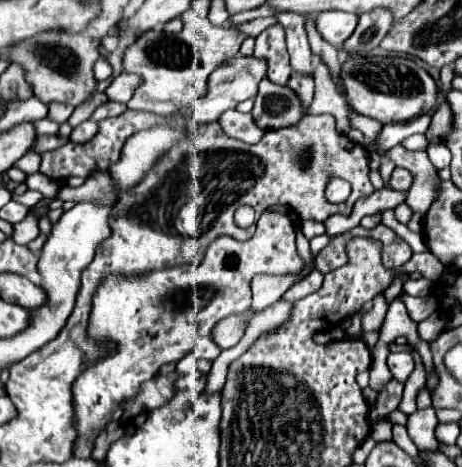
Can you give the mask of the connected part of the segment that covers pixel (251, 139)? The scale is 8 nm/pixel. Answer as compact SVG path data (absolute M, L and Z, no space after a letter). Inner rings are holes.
M237 109L223 113L219 123L229 137L235 137L235 139L245 141L245 143L257 143L265 133L263 129L259 129L255 125L251 113L239 113Z

